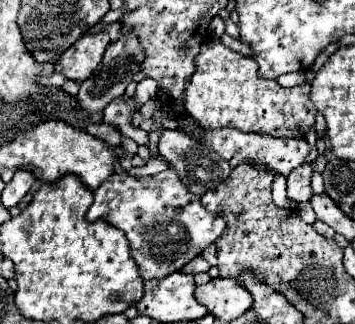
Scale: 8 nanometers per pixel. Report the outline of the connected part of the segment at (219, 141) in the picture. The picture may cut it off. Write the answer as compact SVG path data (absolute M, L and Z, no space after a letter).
M207 131L203 145L219 153L225 161L229 161L231 167L247 161L269 165L273 171L281 175L289 175L297 165L303 165L307 161L307 155L311 151L311 145L305 139L275 139L269 135L259 133L243 133L243 131Z

